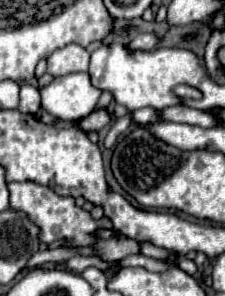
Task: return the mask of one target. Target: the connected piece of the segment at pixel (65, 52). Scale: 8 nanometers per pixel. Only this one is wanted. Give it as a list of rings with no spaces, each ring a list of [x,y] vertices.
[[[79,44],[59,48],[47,58],[47,74],[51,76],[87,72],[87,66],[89,66],[89,52]]]

